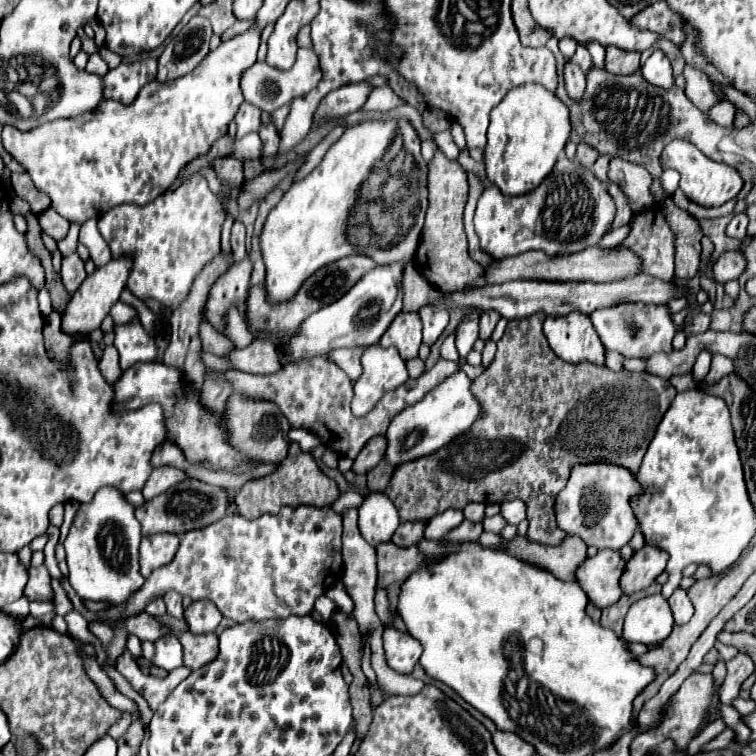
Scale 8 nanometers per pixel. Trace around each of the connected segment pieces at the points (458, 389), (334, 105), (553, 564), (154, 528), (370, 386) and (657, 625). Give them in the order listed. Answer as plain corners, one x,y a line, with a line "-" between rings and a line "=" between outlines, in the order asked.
459,370
449,378
445,378
441,384
437,384
433,390
429,390
429,394
425,394
419,402
403,408
387,428
385,460
391,466
401,466
403,462
411,462
421,456
437,452
441,446
457,438
457,434
463,434
465,430
469,430
469,426
481,414
481,406
471,396
469,386
471,386
471,380
465,376
465,372
=
359,82
359,84
349,84
341,86
341,90
329,92
327,98
323,98
321,106
317,108
315,122
323,122
325,118
341,118
351,112
357,112
365,102
367,96
371,94
373,86
369,82
=
483,532
477,544
491,550
505,550
521,562
527,562
539,570
551,572
559,580
575,582
575,572
581,562
587,558
587,546
577,536
567,536
559,546
543,546
537,542
529,542
523,536
515,536
511,542
503,544
499,534
=
183,480
175,486
171,486
167,492
159,494
153,500
145,500
145,504
135,508
135,518
139,520
143,528
143,536
159,534
159,532
173,532
173,534
185,534
189,530
205,528
217,520
221,520
227,514
227,496
221,488
199,482
199,480
=
379,344
365,348
361,356
363,374
355,382
355,396
351,402
353,416
361,418
383,398
407,380
407,368
397,348
381,348
=
653,594
637,600
627,616
623,626
623,638
627,642
657,644
663,642
673,630
673,614
669,614
669,604
661,594

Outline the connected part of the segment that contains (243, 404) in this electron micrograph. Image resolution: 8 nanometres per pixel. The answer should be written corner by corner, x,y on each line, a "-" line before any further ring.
233,394
233,398
229,398
227,402
225,422
227,422
229,442
237,450
243,450
243,454
247,454
249,458
269,464
269,462
281,462
287,456
287,450
291,446
291,440
287,436
291,424
277,408
277,404
267,400
249,400
241,394

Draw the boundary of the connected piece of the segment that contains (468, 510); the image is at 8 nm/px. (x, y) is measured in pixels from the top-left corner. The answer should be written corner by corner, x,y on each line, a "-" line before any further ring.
467,504
463,508
463,514
467,520
473,520
473,522
481,522
483,516
485,516
485,506
483,504

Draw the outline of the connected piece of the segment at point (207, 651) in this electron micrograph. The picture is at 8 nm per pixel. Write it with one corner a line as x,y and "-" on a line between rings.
185,632
179,636
181,646
183,646
183,666
197,670
205,664
209,664
219,650
219,640
217,634
191,634

